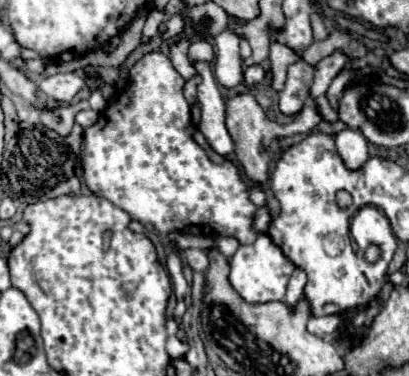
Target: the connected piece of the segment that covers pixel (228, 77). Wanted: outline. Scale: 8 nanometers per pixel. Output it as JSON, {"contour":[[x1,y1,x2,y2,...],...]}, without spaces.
{"contour":[[225,26,223,32,219,32,215,38,217,44,217,60,213,64,217,80,233,88,243,80,243,60,239,56,239,36,231,26]]}

